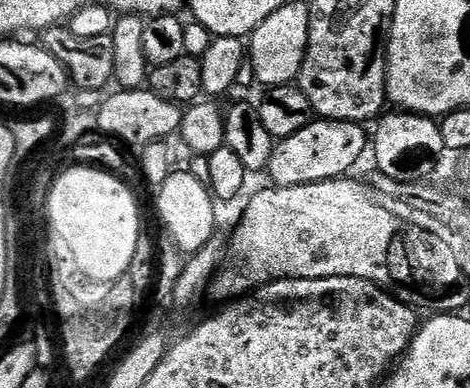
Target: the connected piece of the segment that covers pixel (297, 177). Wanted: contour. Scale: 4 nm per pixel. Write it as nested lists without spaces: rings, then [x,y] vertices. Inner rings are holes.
[[[326,119],[312,120],[301,131],[293,135],[282,138],[274,146],[269,166],[269,174],[276,186],[284,185],[293,187],[294,185],[316,185],[319,181],[332,181],[335,177],[341,177],[350,174],[351,168],[359,161],[359,156],[369,149],[369,133],[367,133],[362,124],[353,121],[328,121]]]

